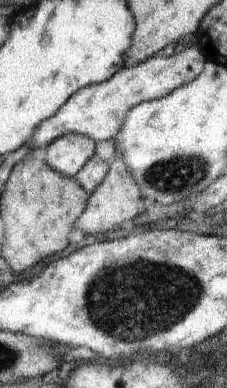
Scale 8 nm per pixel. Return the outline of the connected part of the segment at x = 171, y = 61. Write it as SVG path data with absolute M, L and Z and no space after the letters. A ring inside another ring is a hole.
M191 36L190 42L186 44L185 50L174 53L171 56L151 56L140 62L136 66L124 67L121 66L107 81L88 85L79 88L68 100L58 109L58 112L49 118L47 121L42 121L38 128L31 136L30 142L33 144L33 149L40 146L48 146L53 140L56 140L62 135L76 133L79 135L89 136L96 142L102 140L110 140L115 138L120 132L121 126L125 123L126 113L144 101L151 101L157 98L165 97L179 86L184 86L192 82L203 70L207 58L204 53L199 49L199 40L197 36Z

